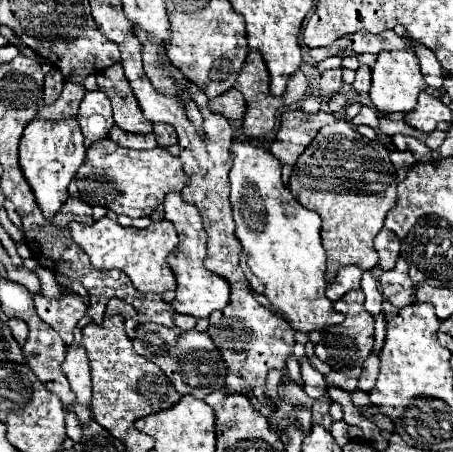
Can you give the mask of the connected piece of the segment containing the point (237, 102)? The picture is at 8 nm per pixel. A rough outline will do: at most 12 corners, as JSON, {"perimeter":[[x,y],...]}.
{"perimeter":[[236,88],[210,100],[226,120],[244,116],[244,96]]}

